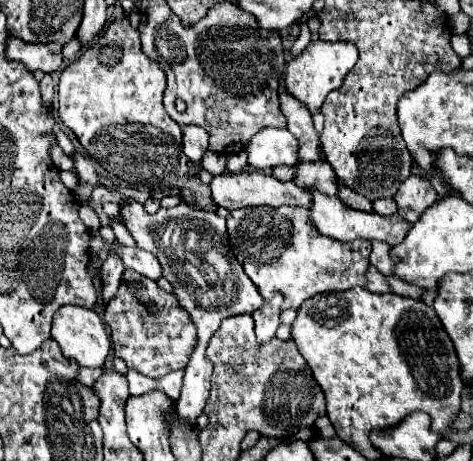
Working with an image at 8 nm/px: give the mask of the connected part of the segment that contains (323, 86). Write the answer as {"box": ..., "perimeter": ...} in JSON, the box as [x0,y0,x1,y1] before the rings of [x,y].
{"box":[285,39,359,113],"perimeter":[[[321,39],[311,41],[299,57],[287,63],[287,73],[285,73],[287,91],[293,97],[297,97],[301,103],[305,103],[311,113],[315,113],[323,105],[327,93],[341,87],[345,75],[353,69],[357,59],[359,59],[357,47],[351,41],[321,41]]]}

